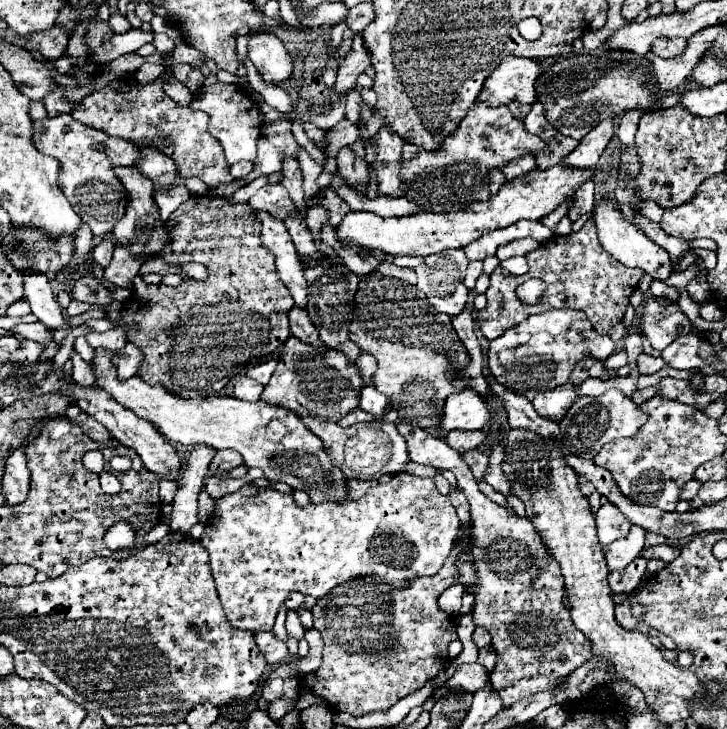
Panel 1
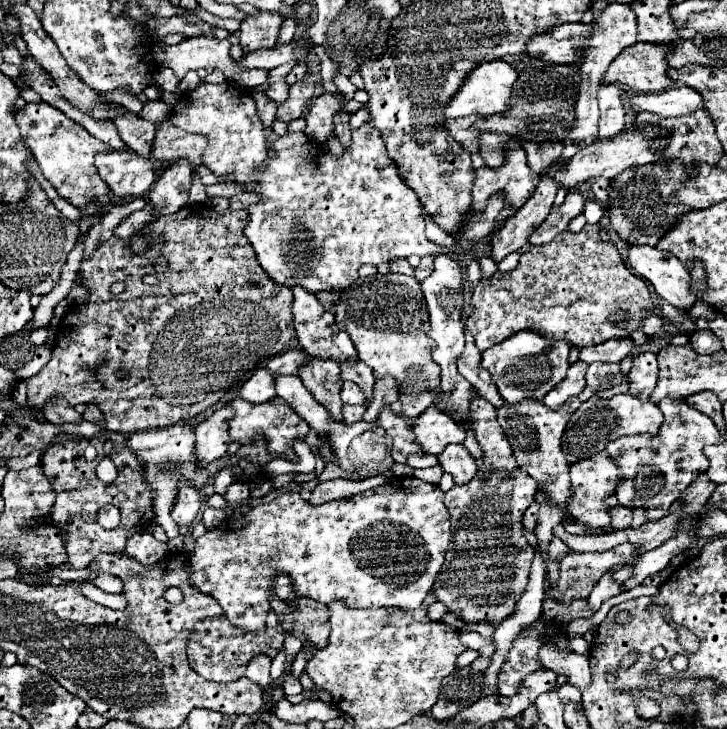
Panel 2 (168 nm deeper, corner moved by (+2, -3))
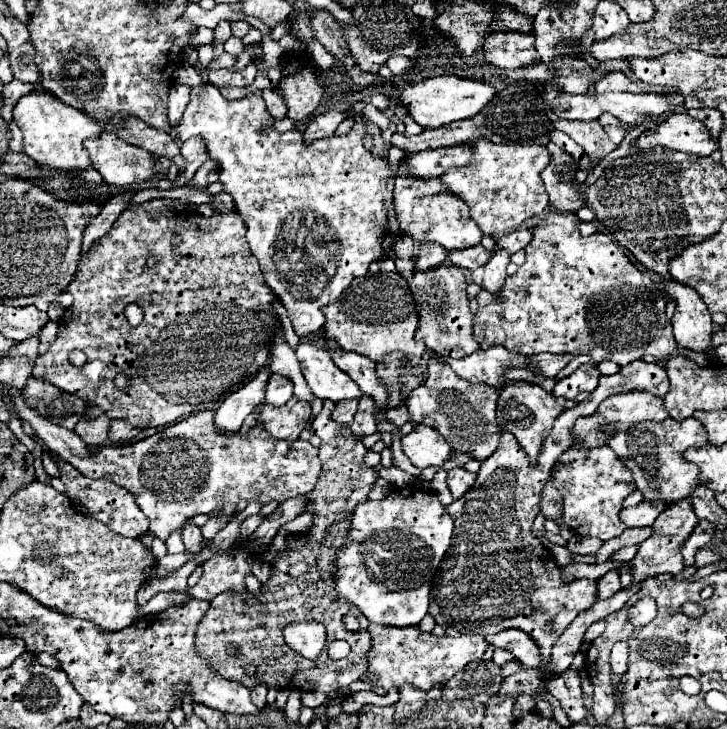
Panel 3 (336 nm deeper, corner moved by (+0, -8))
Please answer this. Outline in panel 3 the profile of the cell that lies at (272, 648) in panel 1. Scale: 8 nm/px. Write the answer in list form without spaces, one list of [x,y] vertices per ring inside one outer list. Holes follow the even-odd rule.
[[[263,682],[257,684],[255,688],[251,688],[251,700],[253,700],[253,704],[259,706],[259,708],[267,706],[267,686],[265,686]]]

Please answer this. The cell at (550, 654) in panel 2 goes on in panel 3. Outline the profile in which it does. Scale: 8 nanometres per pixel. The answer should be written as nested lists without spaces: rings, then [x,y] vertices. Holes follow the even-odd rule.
[[[511,628],[505,632],[493,634],[493,636],[485,636],[485,640],[489,646],[503,648],[503,650],[511,652],[525,668],[537,668],[543,664],[543,656],[539,652],[539,646],[523,630]]]

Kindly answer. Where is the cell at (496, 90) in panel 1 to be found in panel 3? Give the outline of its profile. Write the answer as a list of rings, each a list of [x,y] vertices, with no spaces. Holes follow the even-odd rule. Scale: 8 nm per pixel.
[[[433,76],[421,82],[397,82],[397,98],[409,106],[409,114],[413,120],[425,128],[441,128],[457,120],[467,120],[479,114],[497,94],[495,86],[477,80],[477,78],[461,78],[461,76]]]

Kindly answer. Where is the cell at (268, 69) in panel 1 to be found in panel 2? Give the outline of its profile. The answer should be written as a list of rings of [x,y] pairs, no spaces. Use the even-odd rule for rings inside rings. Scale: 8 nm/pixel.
[[[257,11],[255,15],[247,15],[241,21],[241,31],[239,31],[241,45],[247,45],[247,51],[275,47],[283,21],[285,17],[279,17],[279,13]]]

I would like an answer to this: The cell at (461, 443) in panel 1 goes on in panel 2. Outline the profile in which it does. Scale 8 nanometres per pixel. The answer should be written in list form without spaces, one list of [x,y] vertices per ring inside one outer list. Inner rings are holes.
[[[449,445],[439,455],[439,465],[443,467],[445,473],[449,473],[453,477],[455,485],[465,485],[477,473],[475,459],[467,453],[467,449],[463,445]]]

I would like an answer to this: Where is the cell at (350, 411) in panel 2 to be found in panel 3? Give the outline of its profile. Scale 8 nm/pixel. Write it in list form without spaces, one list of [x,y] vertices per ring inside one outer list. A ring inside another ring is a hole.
[[[359,400],[337,402],[337,408],[333,410],[333,418],[335,418],[337,422],[343,422],[343,424],[353,422],[353,416],[355,416],[355,412],[357,412],[357,402],[359,402]]]

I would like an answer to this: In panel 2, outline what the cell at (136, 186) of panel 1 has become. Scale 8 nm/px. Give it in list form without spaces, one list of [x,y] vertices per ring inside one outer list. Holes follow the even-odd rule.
[[[131,149],[95,153],[95,167],[113,195],[141,197],[155,183],[155,165],[151,159],[137,155]]]

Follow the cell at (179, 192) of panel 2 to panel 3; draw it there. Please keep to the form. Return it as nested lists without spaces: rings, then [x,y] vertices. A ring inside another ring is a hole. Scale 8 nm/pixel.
[[[197,140],[185,142],[185,144],[181,146],[181,156],[183,156],[183,160],[185,160],[183,172],[179,172],[175,180],[161,178],[157,186],[165,186],[165,190],[173,190],[173,188],[177,188],[177,186],[185,186],[185,184],[193,178],[193,174],[197,172],[197,168],[207,160],[207,158],[205,158],[205,150],[201,150],[201,142],[197,142]]]

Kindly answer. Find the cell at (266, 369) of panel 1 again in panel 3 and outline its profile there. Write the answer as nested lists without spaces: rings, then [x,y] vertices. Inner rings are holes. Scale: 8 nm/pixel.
[[[301,342],[295,354],[301,362],[301,372],[317,398],[329,398],[333,402],[339,402],[357,400],[363,396],[355,382],[337,366],[333,366],[329,354],[323,348],[309,342]]]

